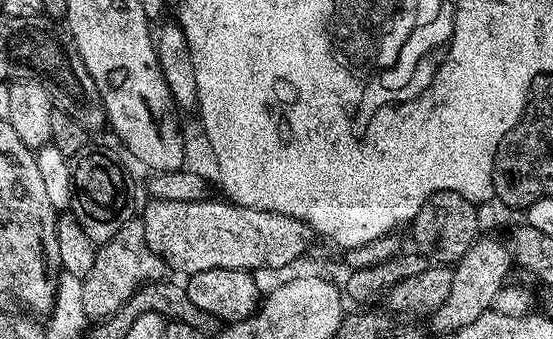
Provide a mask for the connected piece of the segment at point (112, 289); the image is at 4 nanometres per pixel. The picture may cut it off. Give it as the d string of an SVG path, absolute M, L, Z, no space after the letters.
M132 217L110 240L101 244L96 250L96 261L92 261L92 269L83 279L84 313L87 320L97 321L106 319L144 286L145 283L158 281L163 278L164 264L156 252L148 245L141 218Z

